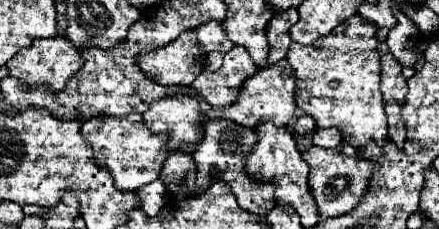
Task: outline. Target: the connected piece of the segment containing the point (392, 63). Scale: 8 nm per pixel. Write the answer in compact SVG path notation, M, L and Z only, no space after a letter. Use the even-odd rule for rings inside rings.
M381 52L381 94L389 120L389 138L399 146L405 142L405 124L401 120L401 102L405 92L407 82L401 74L401 64L391 52Z

